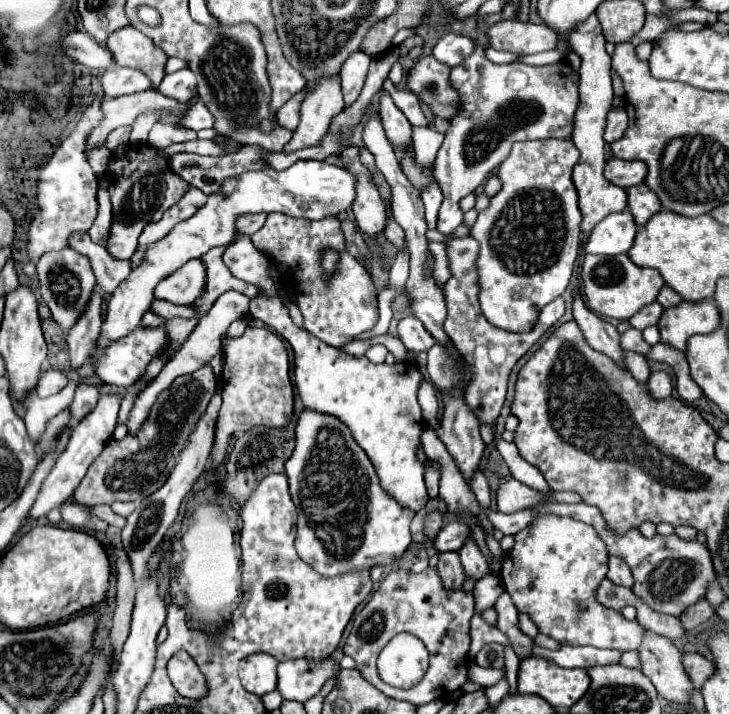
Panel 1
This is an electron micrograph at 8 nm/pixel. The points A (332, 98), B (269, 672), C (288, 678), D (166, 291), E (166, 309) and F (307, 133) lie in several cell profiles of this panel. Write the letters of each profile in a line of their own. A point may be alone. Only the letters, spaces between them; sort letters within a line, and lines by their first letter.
A F
B
C
D
E

